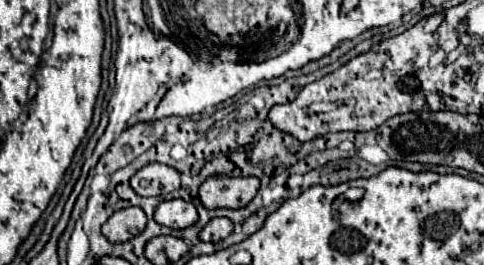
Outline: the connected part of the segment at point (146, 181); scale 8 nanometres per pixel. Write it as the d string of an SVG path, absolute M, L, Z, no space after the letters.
M147 164L133 178L131 186L139 196L161 196L181 188L181 176L175 168L165 164Z

